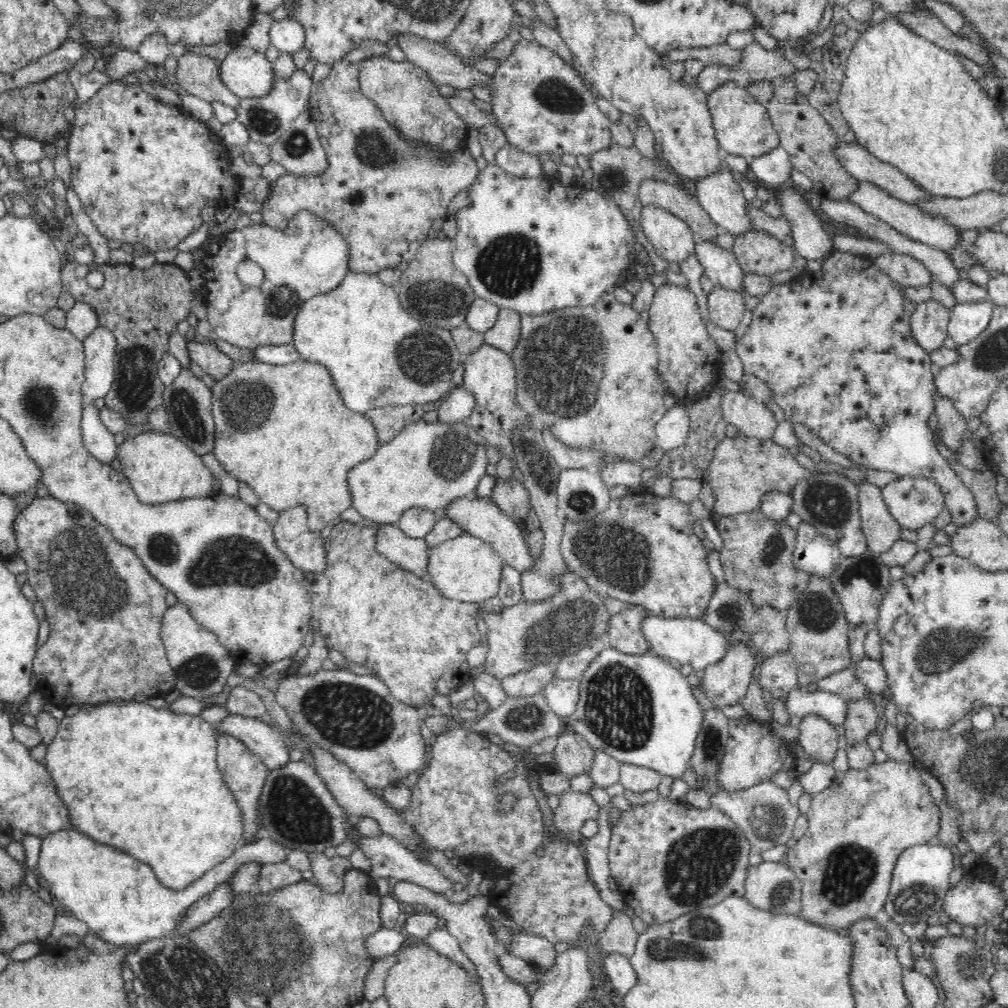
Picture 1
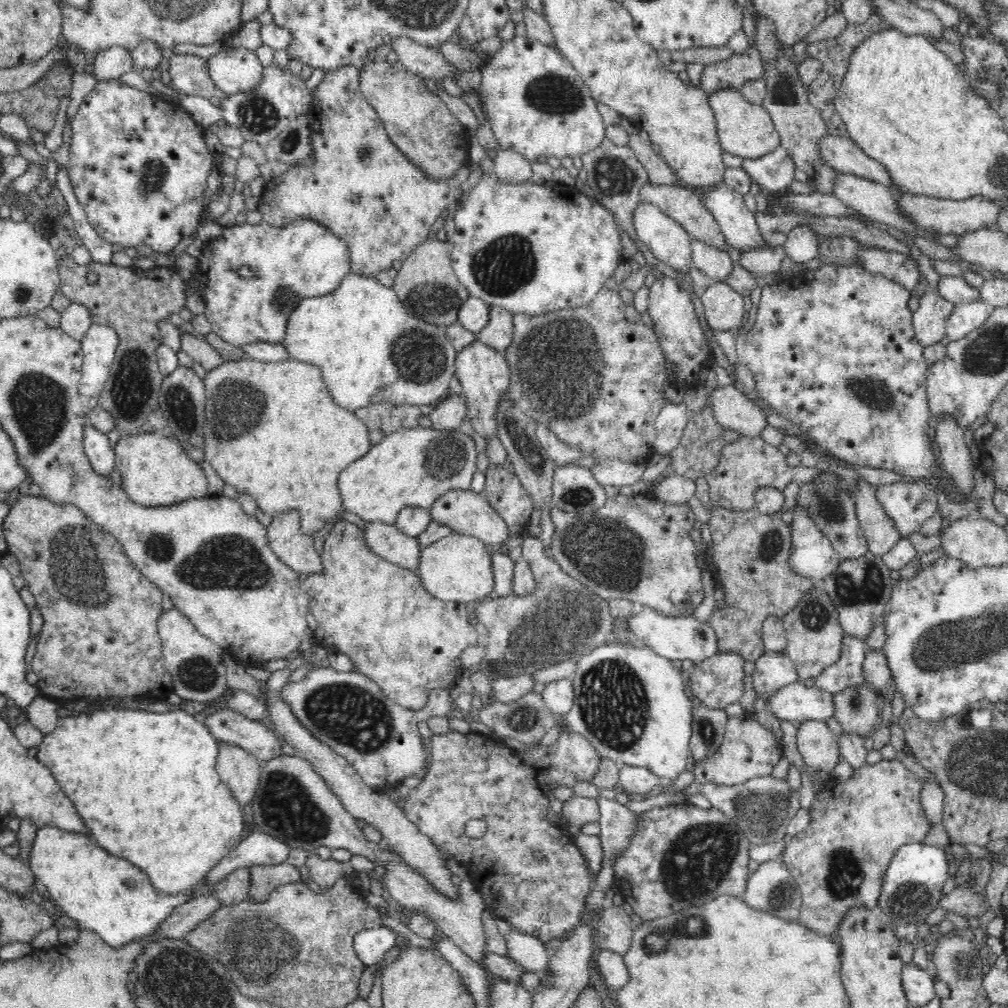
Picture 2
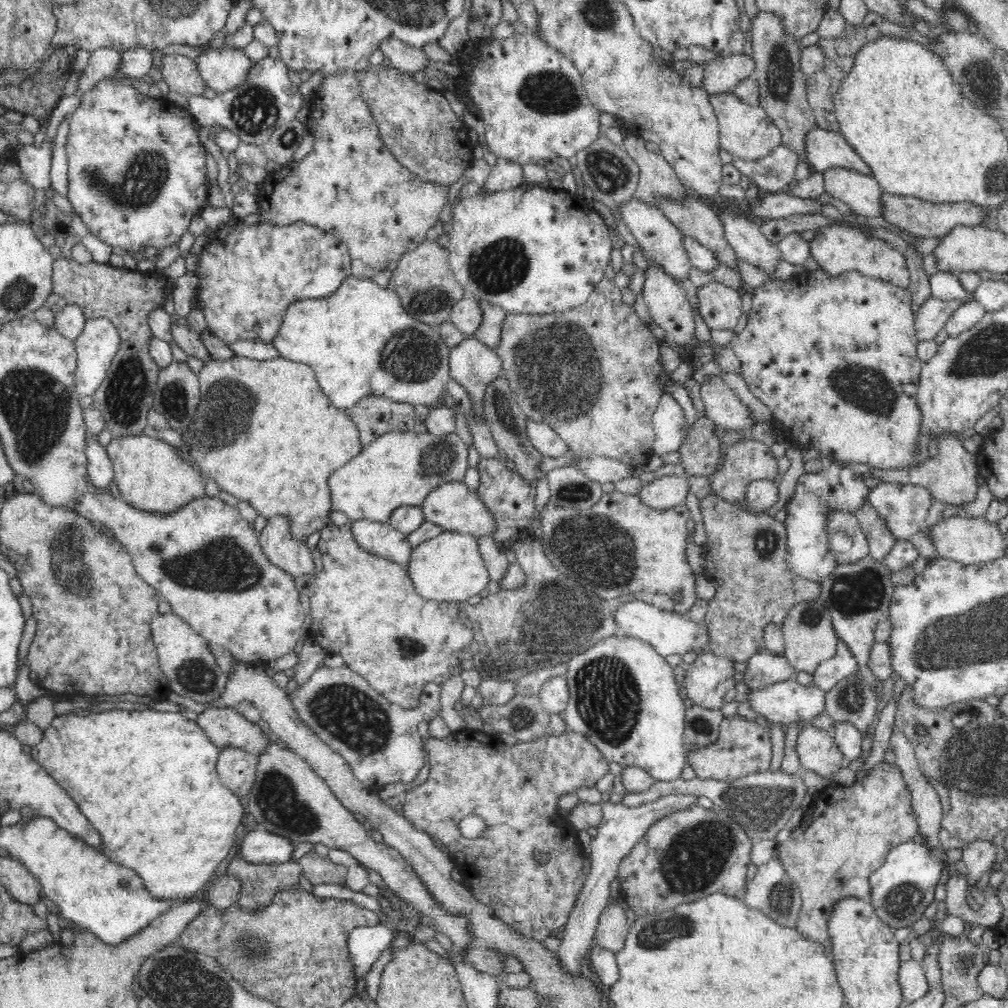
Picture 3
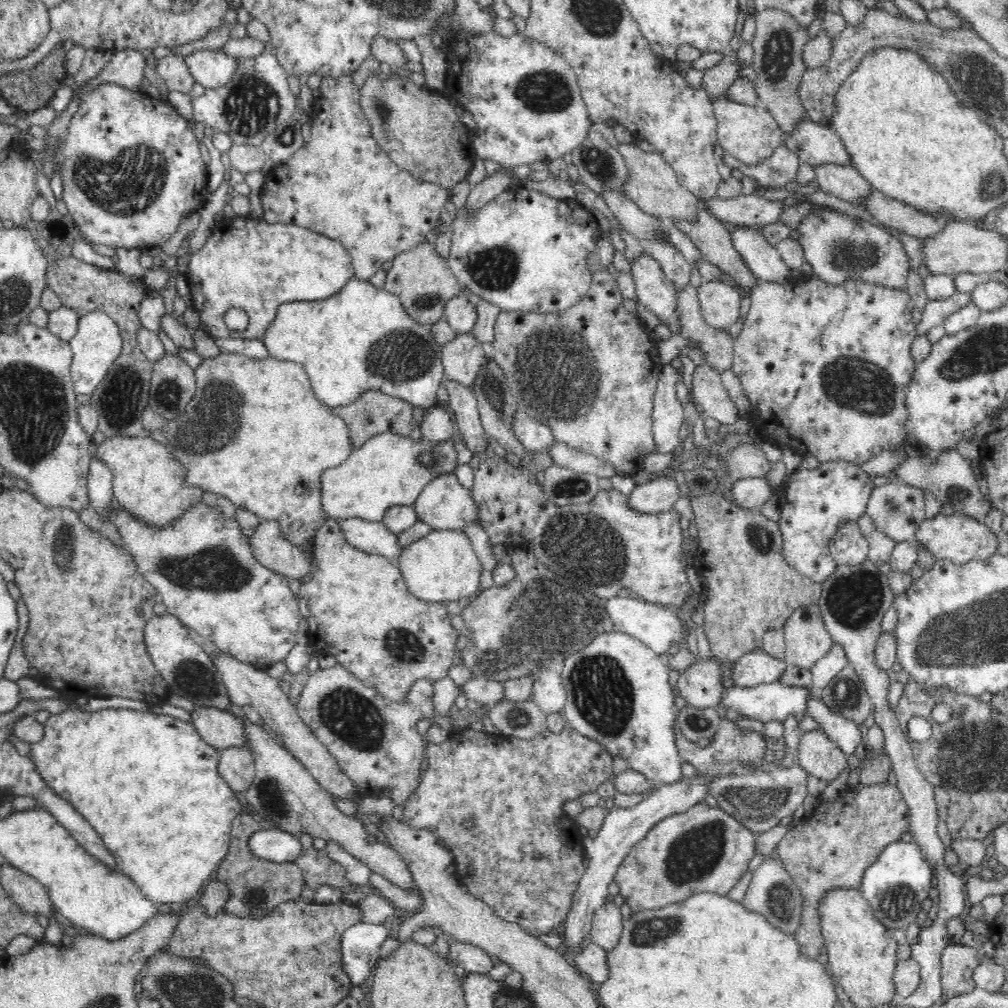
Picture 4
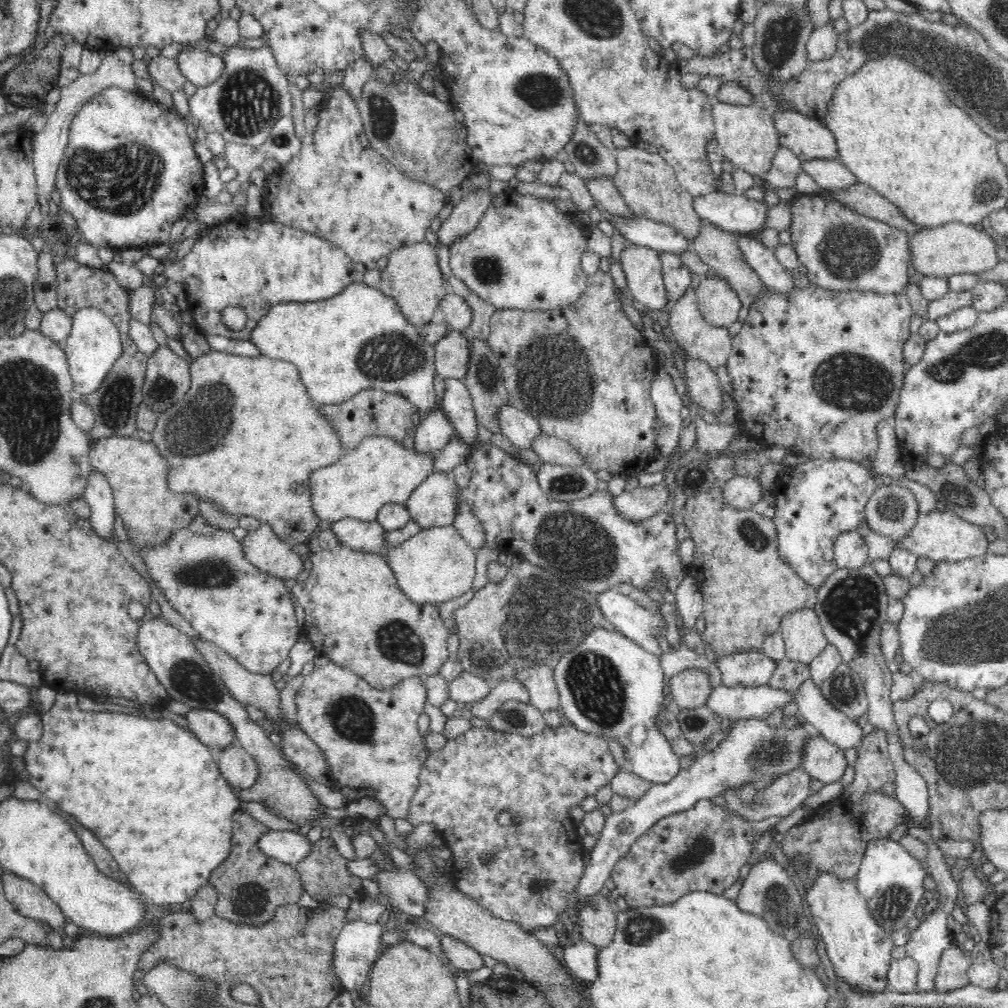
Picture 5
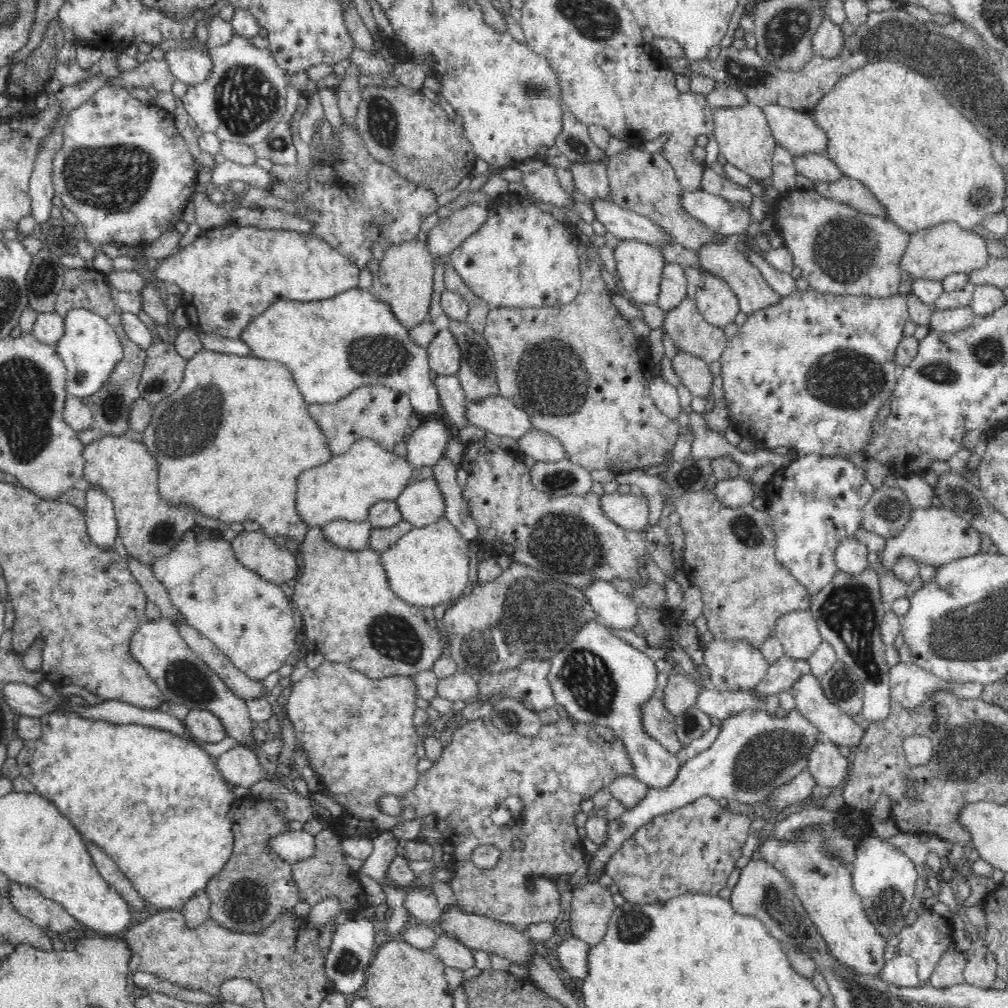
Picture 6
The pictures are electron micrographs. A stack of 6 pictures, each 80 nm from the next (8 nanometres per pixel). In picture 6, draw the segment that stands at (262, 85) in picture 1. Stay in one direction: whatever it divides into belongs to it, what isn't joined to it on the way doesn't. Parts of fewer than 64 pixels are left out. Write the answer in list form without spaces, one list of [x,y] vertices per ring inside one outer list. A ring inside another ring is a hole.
[[[174,48],[165,53],[163,62],[166,62],[167,70],[170,70],[175,79],[187,85],[206,80],[211,60],[207,58],[204,50]]]

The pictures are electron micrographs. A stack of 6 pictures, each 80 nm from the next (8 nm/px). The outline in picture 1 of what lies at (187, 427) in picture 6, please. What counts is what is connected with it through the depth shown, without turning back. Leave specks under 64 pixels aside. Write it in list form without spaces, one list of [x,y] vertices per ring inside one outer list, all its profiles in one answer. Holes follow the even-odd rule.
[[[258,360],[246,362],[246,364],[238,364],[230,368],[230,372],[226,376],[222,376],[219,380],[214,380],[214,384],[210,384],[210,393],[212,398],[212,415],[214,415],[214,448],[211,450],[210,456],[214,456],[214,460],[229,472],[230,476],[234,476],[234,480],[238,484],[249,484],[257,496],[260,503],[267,504],[272,510],[281,513],[290,507],[302,505],[306,507],[307,526],[310,531],[319,533],[328,522],[332,522],[334,518],[340,516],[344,510],[351,507],[350,489],[346,486],[346,474],[350,472],[350,468],[358,465],[363,461],[369,460],[378,451],[378,435],[375,434],[374,423],[366,418],[363,413],[357,413],[350,410],[339,397],[333,380],[330,377],[330,371],[326,365],[316,364],[309,361],[297,361],[288,365],[270,365],[262,363]]]

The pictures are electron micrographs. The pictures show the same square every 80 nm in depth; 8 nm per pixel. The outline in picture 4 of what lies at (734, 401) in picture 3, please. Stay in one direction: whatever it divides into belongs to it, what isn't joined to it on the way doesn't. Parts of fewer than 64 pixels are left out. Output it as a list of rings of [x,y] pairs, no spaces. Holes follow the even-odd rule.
[[[707,363],[696,366],[692,374],[692,394],[698,402],[696,409],[702,410],[704,416],[710,416],[720,424],[734,424],[740,414],[724,388],[719,373]]]

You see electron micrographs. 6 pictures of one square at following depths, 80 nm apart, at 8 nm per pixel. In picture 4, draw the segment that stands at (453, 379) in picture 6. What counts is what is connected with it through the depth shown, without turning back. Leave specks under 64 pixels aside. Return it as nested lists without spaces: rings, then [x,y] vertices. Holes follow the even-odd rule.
[[[445,380],[445,386],[450,396],[449,406],[452,408],[450,413],[467,447],[474,454],[486,451],[486,448],[489,448],[489,436],[482,426],[477,407],[478,401],[473,394],[473,389],[448,380]]]

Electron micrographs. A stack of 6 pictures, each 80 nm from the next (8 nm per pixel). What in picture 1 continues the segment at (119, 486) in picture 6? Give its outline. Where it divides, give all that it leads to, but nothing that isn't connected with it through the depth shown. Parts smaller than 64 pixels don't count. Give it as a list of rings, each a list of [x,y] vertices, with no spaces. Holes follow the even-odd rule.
[[[144,431],[126,438],[118,447],[119,470],[130,481],[130,488],[138,499],[148,504],[164,504],[180,499],[196,498],[213,494],[212,473],[191,448],[169,432]]]

